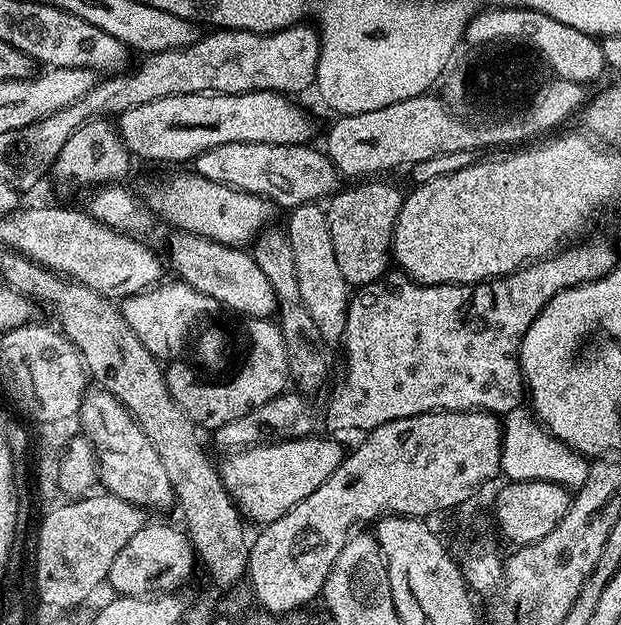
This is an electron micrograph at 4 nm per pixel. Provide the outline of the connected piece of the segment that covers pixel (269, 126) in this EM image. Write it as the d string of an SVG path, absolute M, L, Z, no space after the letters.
M196 92L195 94L175 94L167 98L155 98L153 102L143 102L131 106L126 112L116 117L115 127L121 133L121 141L134 157L142 156L145 160L170 160L177 164L180 160L192 161L200 152L211 150L215 146L223 146L231 142L263 142L264 144L309 144L313 136L313 120L297 104L292 104L288 95L279 92Z

